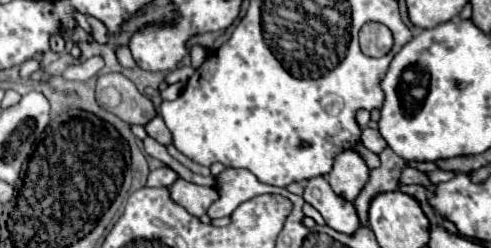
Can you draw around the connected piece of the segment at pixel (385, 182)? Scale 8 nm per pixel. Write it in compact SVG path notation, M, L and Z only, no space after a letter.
M385 148L379 154L379 158L381 158L381 168L371 170L371 178L369 178L367 186L361 190L361 194L353 202L363 226L367 226L367 210L369 210L371 200L381 192L399 190L399 176L401 176L403 168L407 166L407 162L403 158L399 158L391 148Z

